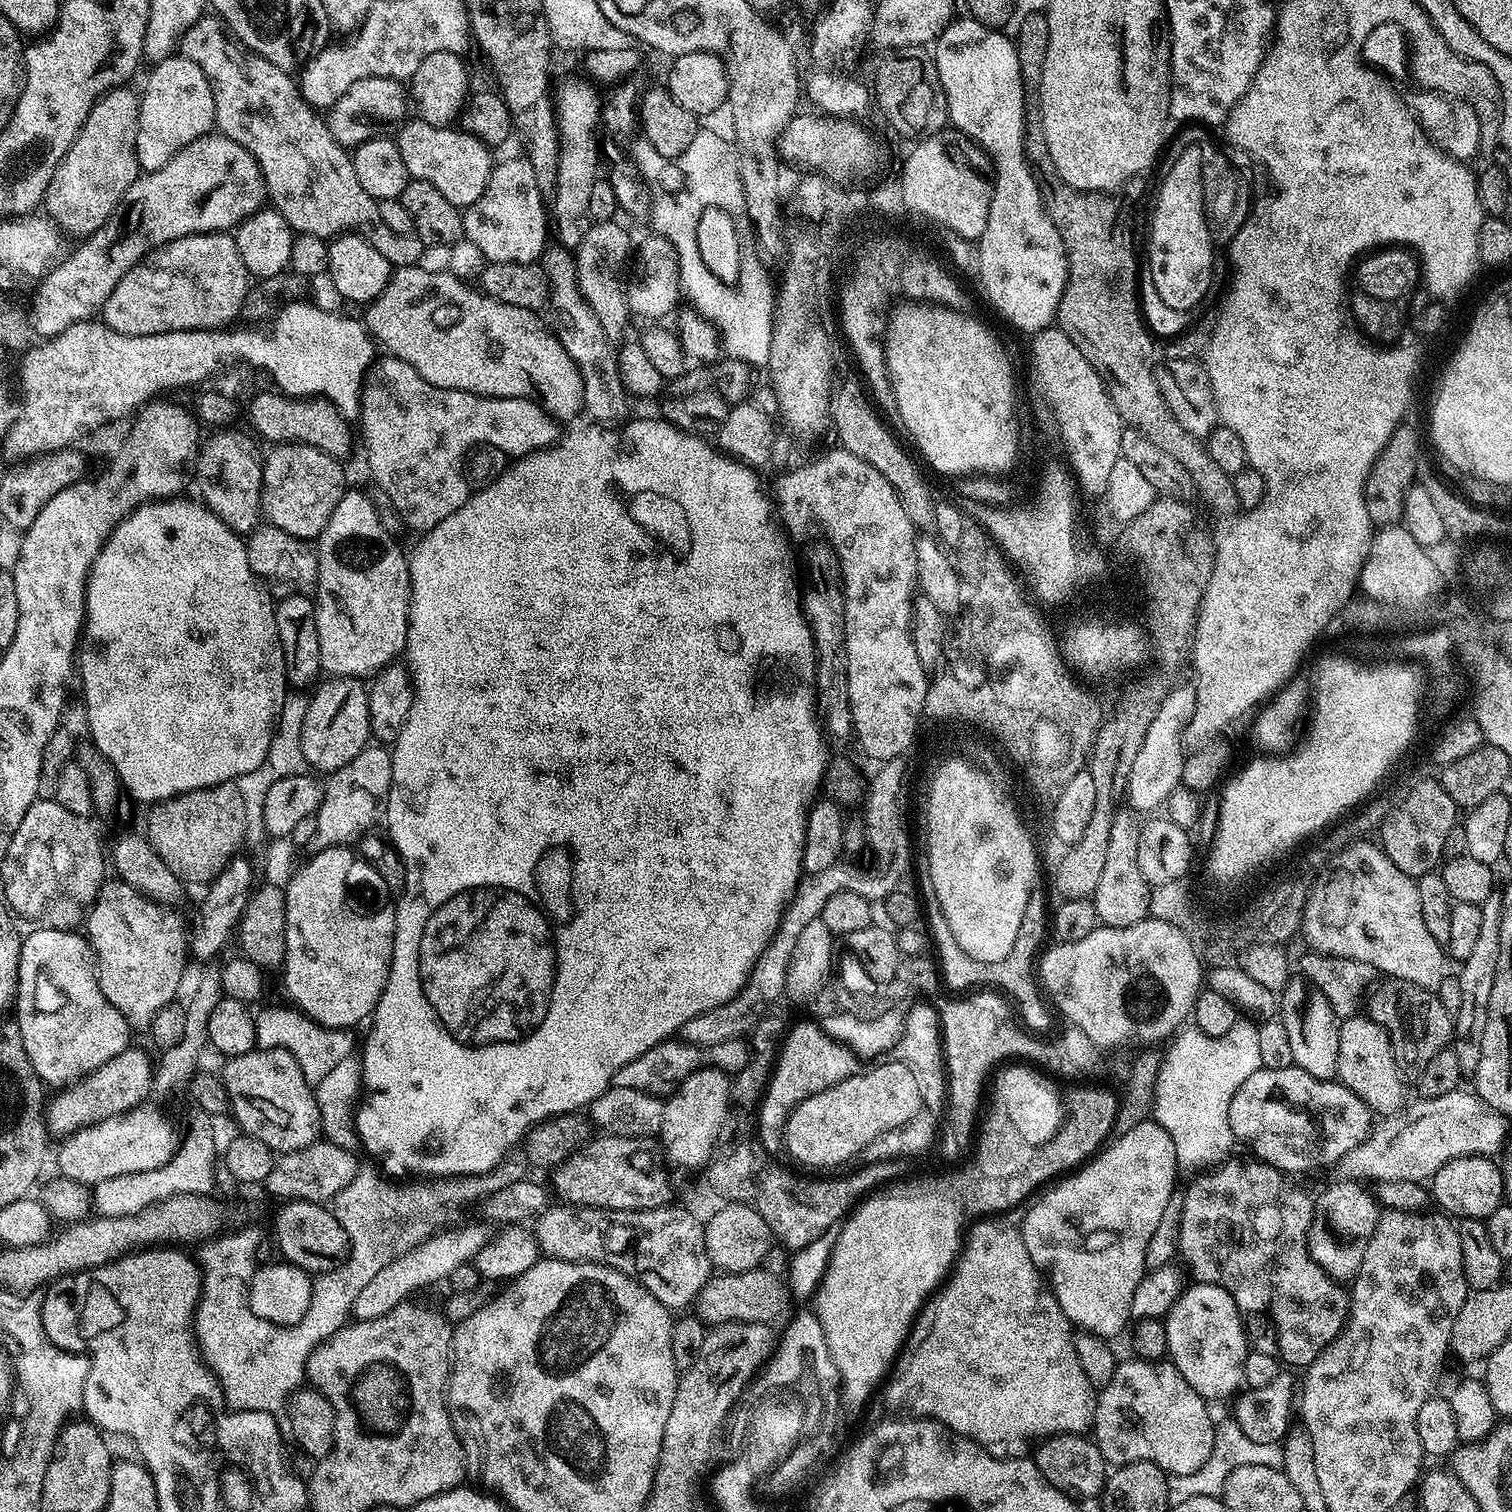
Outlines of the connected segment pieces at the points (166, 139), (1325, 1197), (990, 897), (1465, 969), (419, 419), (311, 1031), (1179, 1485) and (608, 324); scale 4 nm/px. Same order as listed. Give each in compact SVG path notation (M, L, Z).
M179 54L165 55L157 64L160 65L149 74L148 81L144 84L144 92L139 93L136 157L145 173L156 172L166 166L166 162L170 162L174 154L178 154L195 140L209 135L215 125L212 83L201 68Z
M1345 1178L1330 1185L1314 1204L1308 1249L1324 1272L1337 1282L1348 1282L1355 1277L1362 1266L1362 1254L1366 1254L1366 1246L1380 1221L1381 1205L1375 1195L1364 1187L1359 1180Z
M970 761L948 762L942 766L938 774L934 774L936 780L928 788L928 811L926 817L932 822L932 839L927 843L926 859L930 866L930 878L928 881L934 886L938 894L938 903L942 905L942 914L946 914L946 922L950 926L950 934L954 934L954 942L972 960L978 964L997 964L1002 962L1010 954L1014 946L1014 938L1018 938L1018 926L1022 926L1022 914L1026 914L1026 902L1030 894L1034 891L1032 884L1036 880L1036 869L1038 863L1033 859L1032 847L1029 843L1028 836L1021 827L1021 819L1017 817L1018 809L1014 809L1005 803L1001 796L996 796L996 791L992 789L993 783L984 780L980 772L974 771L974 766Z
M1492 891L1486 902L1480 905L1482 910L1482 927L1470 958L1466 958L1458 969L1460 985L1462 986L1462 1006L1454 1017L1454 1047L1458 1054L1458 1066L1461 1073L1475 1073L1478 1058L1482 1058L1482 1034L1486 1030L1486 1018L1490 1010L1490 990L1494 990L1494 978L1498 970L1498 958L1502 946L1502 910L1504 898L1499 891Z
M385 355L378 367L367 377L360 397L358 421L364 431L364 448L368 451L368 468L376 484L388 495L391 507L409 529L416 534L427 534L444 518L450 518L468 501L470 485L466 475L466 461L477 446L502 450L509 458L523 458L541 452L557 443L557 421L553 420L539 403L527 398L475 396L453 388L439 388L426 382L406 362L397 356Z
M272 1006L255 1013L256 1045L261 1050L284 1048L299 1063L303 1077L313 1088L322 1082L326 1075L338 1066L339 1062L349 1059L355 1052L356 1040L353 1029L330 1029L314 1023L312 1019L299 1009L287 1006Z
M1235 1419L1220 1423L1216 1427L1215 1446L1210 1452L1210 1458L1194 1473L1169 1477L1167 1488L1167 1500L1169 1507L1182 1505L1190 1498L1202 1496L1219 1497L1223 1491L1226 1478L1239 1466L1262 1465L1271 1469L1282 1470L1284 1465L1284 1452L1279 1443L1258 1443L1246 1437L1245 1432L1235 1422Z
M616 220L591 223L590 228L584 234L584 238L582 238L581 244L574 250L577 286L580 288L583 299L589 304L595 317L598 318L598 323L602 326L602 330L612 342L620 342L625 339L624 331L627 330L628 318L630 319L630 311L627 304L626 275L624 276L624 263L628 260L629 252L632 252L632 246L630 250L630 236L627 230Z

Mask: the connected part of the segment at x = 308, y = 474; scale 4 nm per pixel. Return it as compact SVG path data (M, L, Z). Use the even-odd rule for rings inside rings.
M289 442L277 444L272 450L273 452L262 460L264 477L260 506L263 515L271 527L278 528L305 542L315 541L322 534L326 522L330 522L330 514L334 514L334 506L338 506L338 502L344 497L346 491L344 472L340 469L341 461L309 444Z

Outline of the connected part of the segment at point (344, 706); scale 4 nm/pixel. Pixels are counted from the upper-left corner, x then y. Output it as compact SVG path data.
M337 676L326 680L311 693L305 710L299 749L303 752L305 765L313 764L317 773L331 774L346 766L346 762L350 762L354 754L368 747L372 727L365 681L351 676Z

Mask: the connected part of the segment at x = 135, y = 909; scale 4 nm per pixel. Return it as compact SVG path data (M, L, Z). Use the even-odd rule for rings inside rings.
M108 878L101 885L91 907L87 909L86 919L82 924L88 945L96 953L96 977L102 994L124 1015L133 1029L147 1029L152 1023L154 1014L158 1014L162 1006L177 999L180 984L184 981L186 967L184 956L186 960L188 952L186 924L183 924L168 908L171 907L144 896L119 878Z

